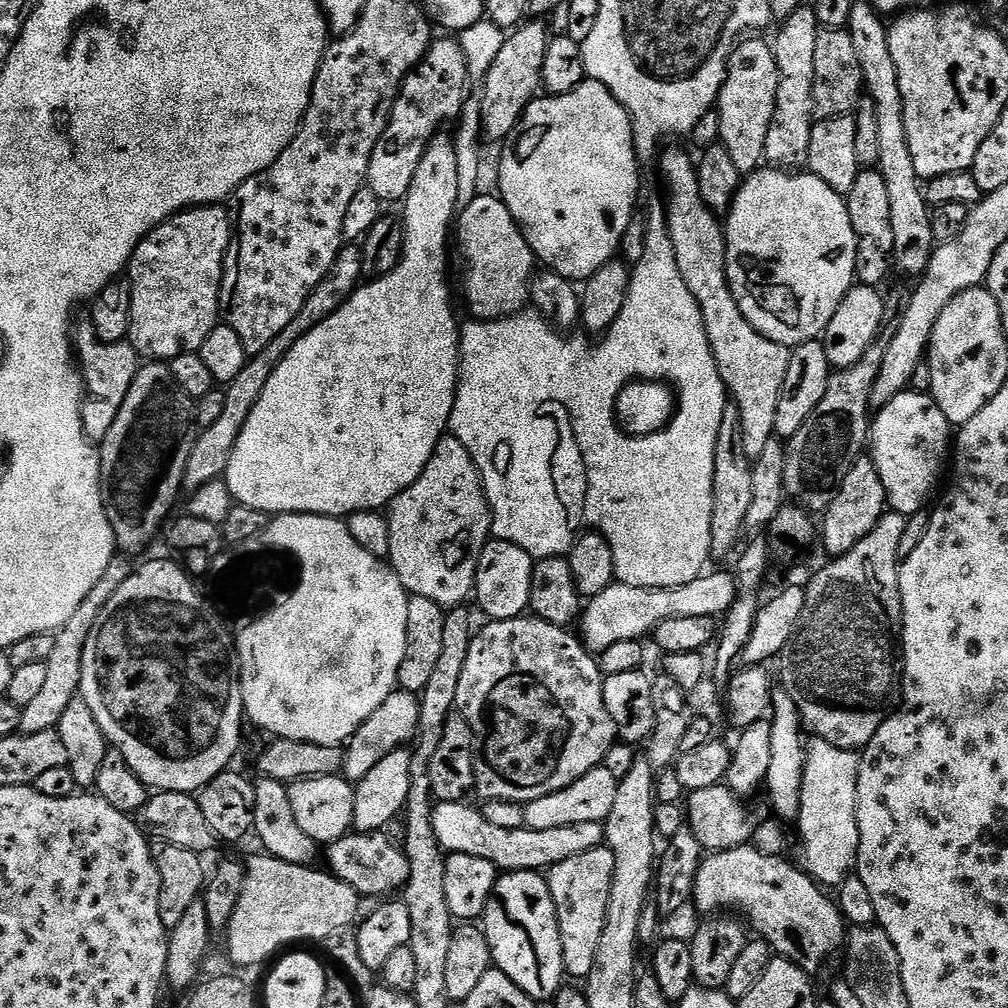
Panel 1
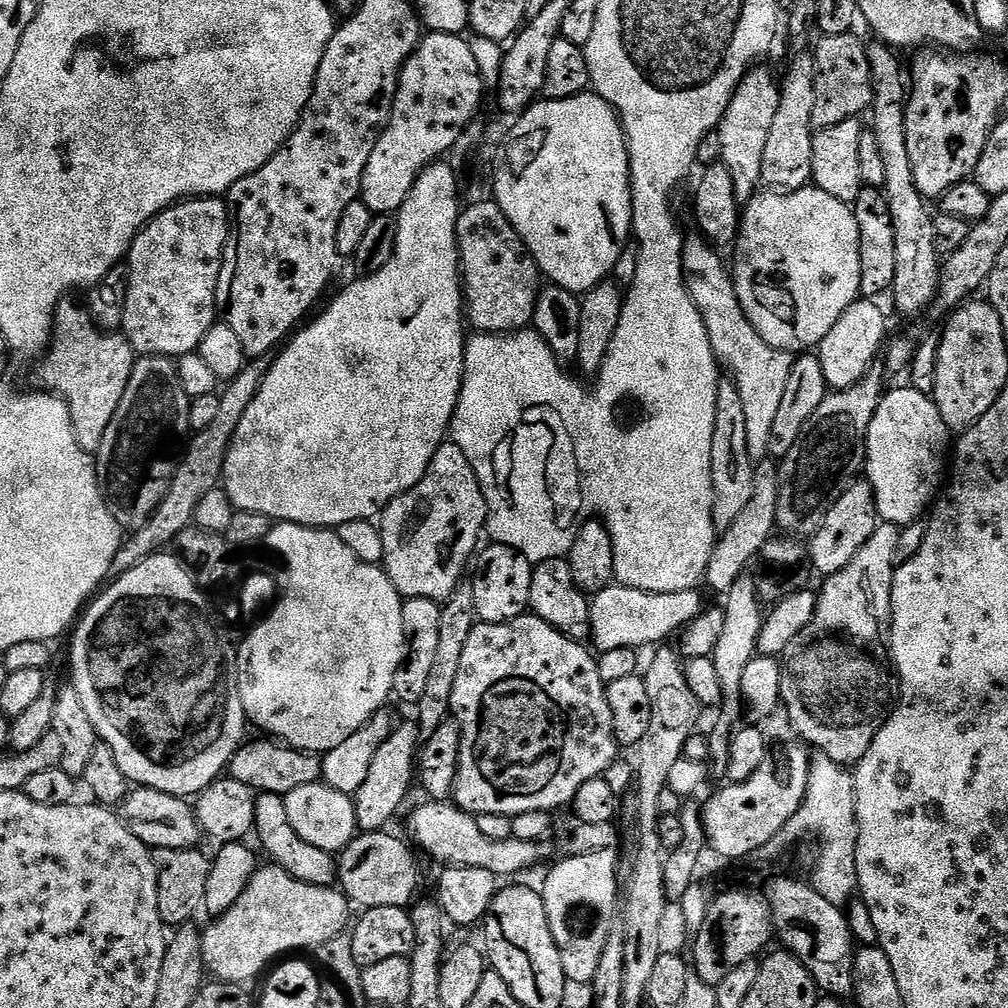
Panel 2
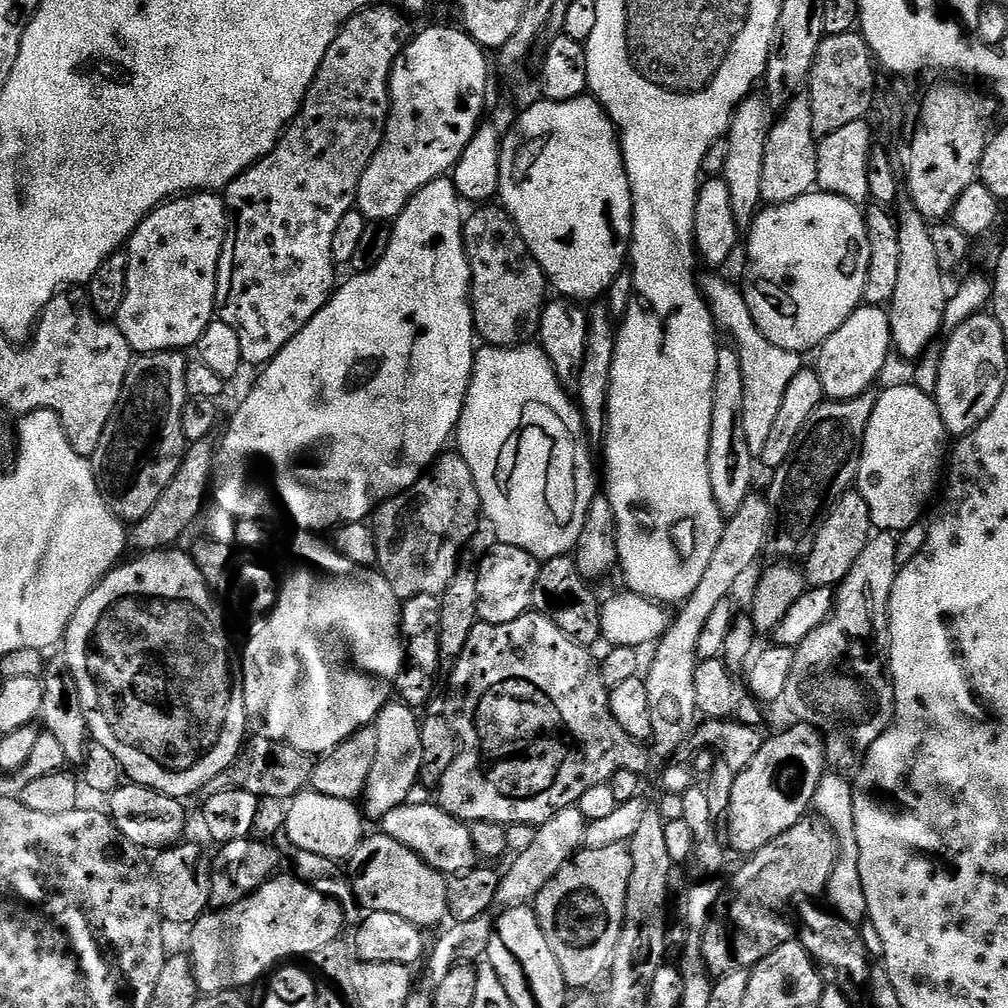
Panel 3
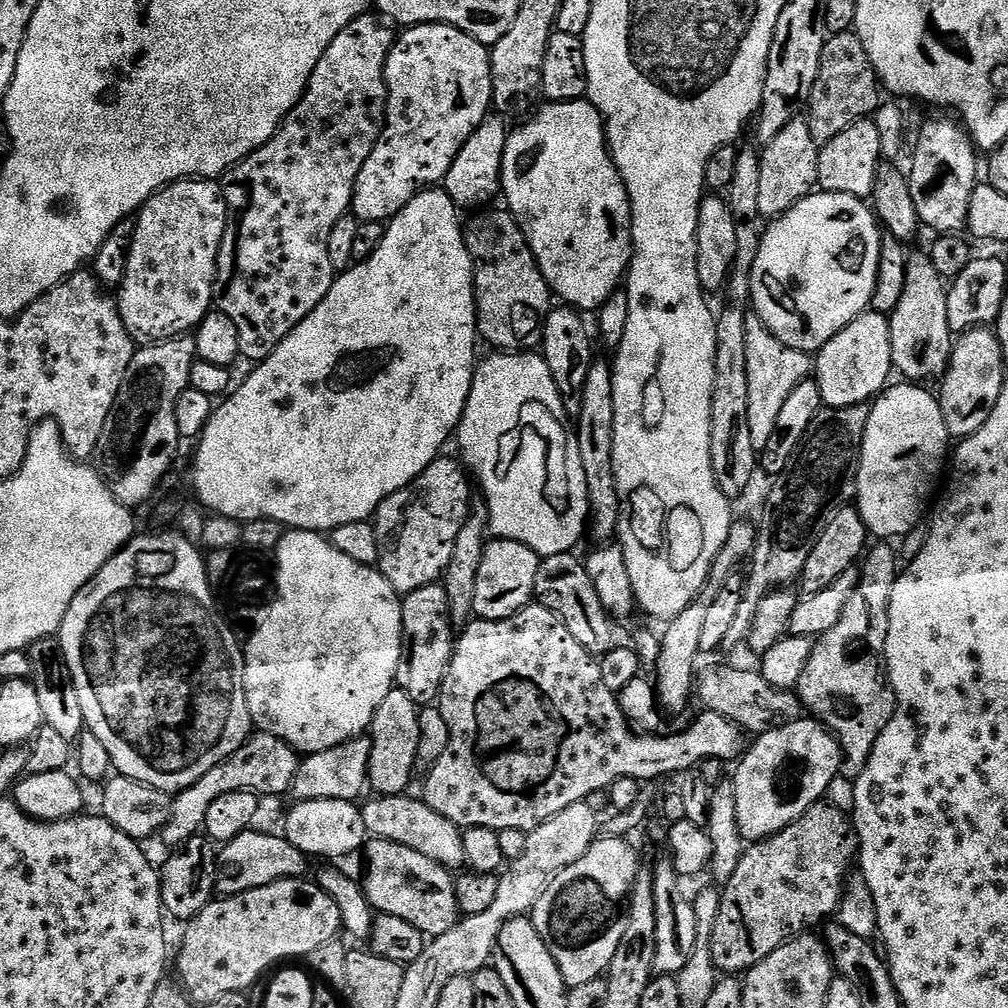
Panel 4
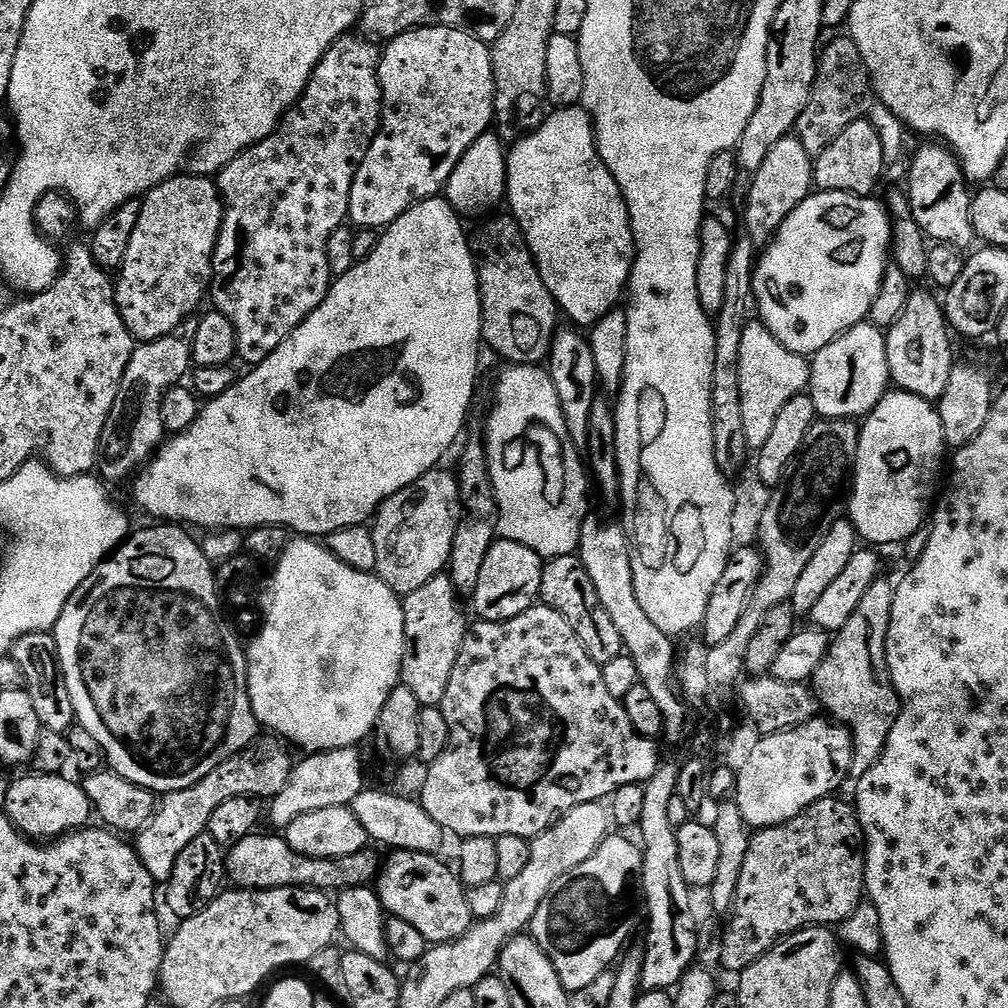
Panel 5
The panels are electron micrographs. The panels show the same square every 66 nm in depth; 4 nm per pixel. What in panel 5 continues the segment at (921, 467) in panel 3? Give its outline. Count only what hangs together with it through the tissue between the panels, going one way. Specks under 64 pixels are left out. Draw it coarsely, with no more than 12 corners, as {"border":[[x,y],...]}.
{"border":[[889,390],[860,428],[846,512],[861,541],[925,527],[937,405]]}

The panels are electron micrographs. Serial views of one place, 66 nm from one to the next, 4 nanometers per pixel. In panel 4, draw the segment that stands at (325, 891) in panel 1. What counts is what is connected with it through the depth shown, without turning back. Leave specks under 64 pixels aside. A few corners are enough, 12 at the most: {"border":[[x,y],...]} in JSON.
{"border":[[304,878],[213,899],[174,968],[196,1006],[337,939]]}

